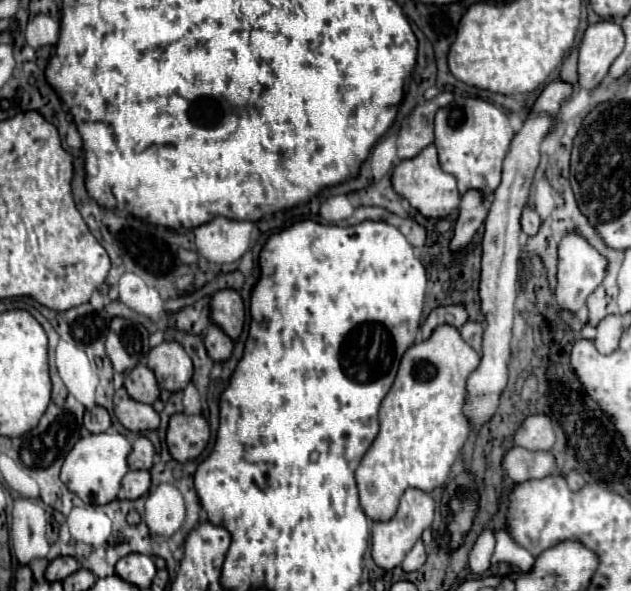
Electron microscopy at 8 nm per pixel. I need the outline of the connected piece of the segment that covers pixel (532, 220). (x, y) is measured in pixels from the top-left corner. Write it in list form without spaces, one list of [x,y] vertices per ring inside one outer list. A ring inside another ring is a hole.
[[[526,205],[524,211],[522,211],[522,231],[528,233],[528,235],[536,235],[538,229],[540,229],[540,223],[542,223],[542,219],[536,213],[536,209]]]

